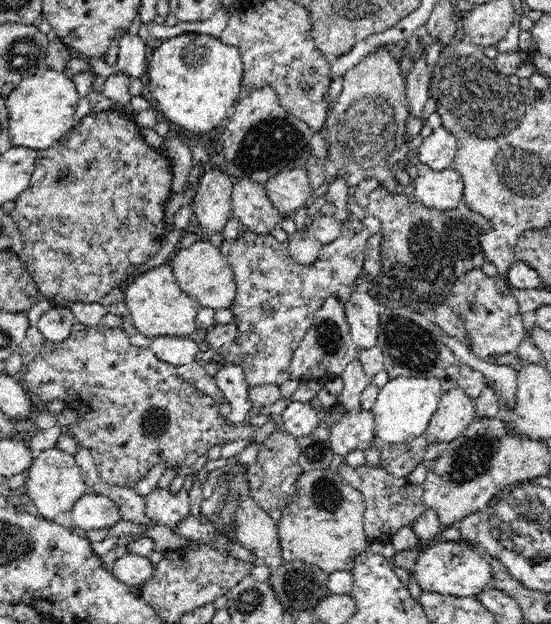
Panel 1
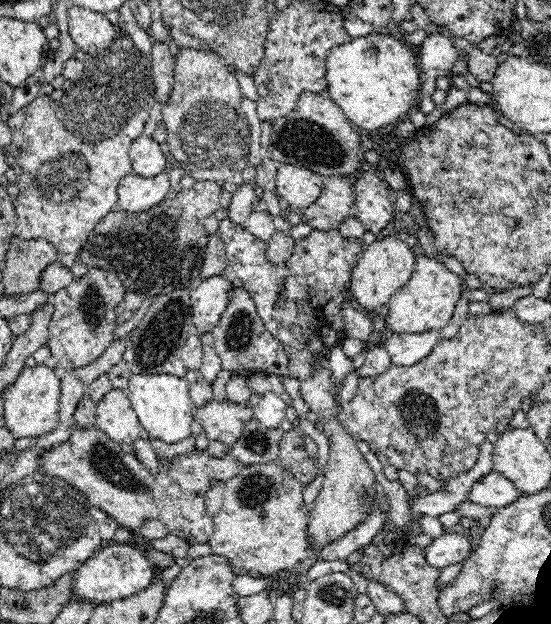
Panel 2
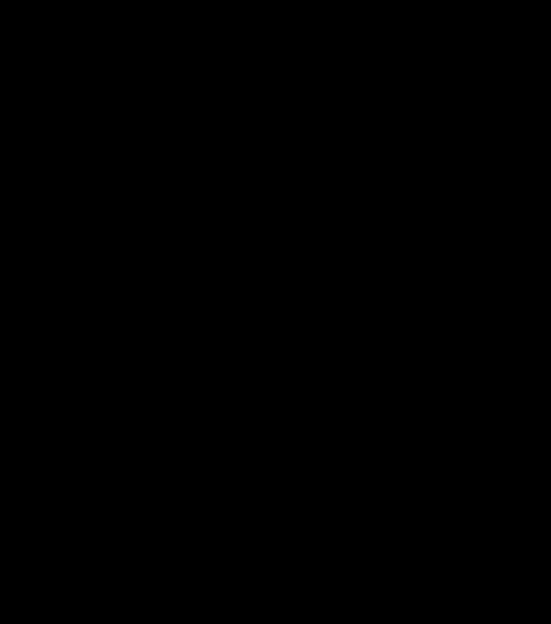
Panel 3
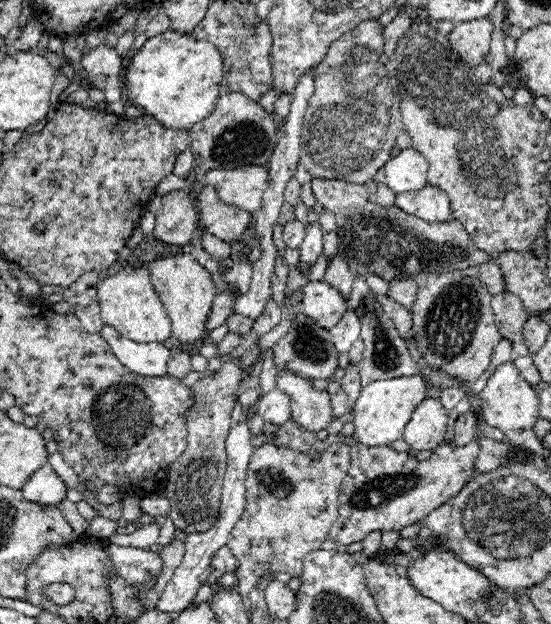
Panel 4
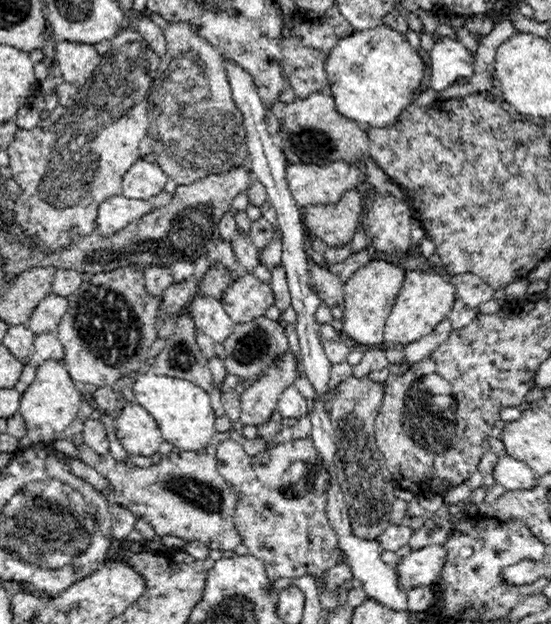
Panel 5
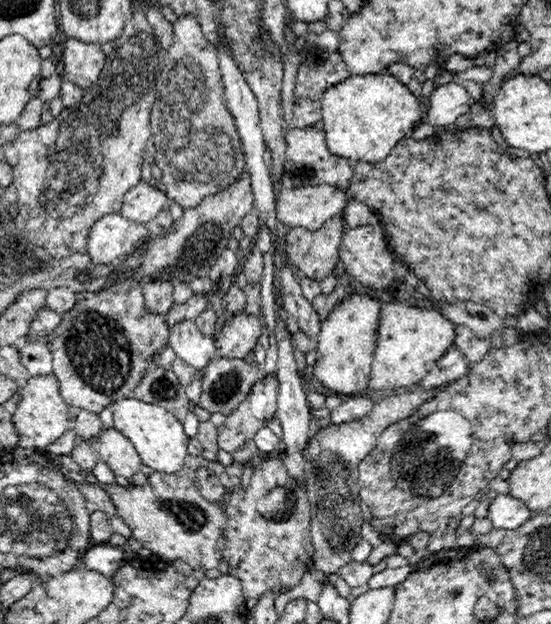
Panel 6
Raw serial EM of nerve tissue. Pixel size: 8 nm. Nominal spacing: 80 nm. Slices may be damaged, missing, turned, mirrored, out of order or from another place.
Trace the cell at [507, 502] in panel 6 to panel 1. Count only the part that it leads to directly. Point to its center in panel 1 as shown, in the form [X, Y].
[91, 510]

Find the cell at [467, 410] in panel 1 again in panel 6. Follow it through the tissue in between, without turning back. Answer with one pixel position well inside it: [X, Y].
[117, 453]

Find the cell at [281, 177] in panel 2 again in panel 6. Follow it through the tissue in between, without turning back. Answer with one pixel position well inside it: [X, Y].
[310, 206]

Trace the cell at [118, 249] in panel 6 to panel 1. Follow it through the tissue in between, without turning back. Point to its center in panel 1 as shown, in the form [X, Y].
[443, 190]

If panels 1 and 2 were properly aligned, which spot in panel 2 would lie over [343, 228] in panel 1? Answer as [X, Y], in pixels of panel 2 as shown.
[241, 221]

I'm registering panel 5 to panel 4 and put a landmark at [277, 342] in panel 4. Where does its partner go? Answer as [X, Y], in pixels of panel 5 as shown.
[285, 337]

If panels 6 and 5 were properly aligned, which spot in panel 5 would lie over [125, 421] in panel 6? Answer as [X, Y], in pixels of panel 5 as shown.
[146, 399]

